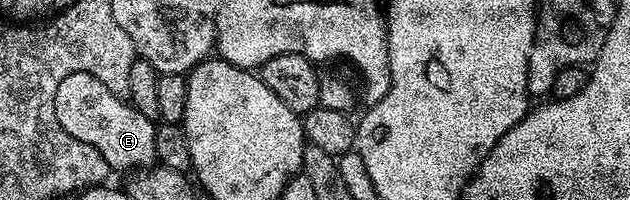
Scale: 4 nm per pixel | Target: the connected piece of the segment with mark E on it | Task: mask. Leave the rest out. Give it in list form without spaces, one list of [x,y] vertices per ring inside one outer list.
[[[78,72],[61,81],[55,95],[55,113],[57,122],[61,122],[61,130],[96,148],[112,170],[146,170],[156,163],[156,121],[141,114],[141,110],[133,107],[124,97],[112,94],[109,86],[93,74]]]

